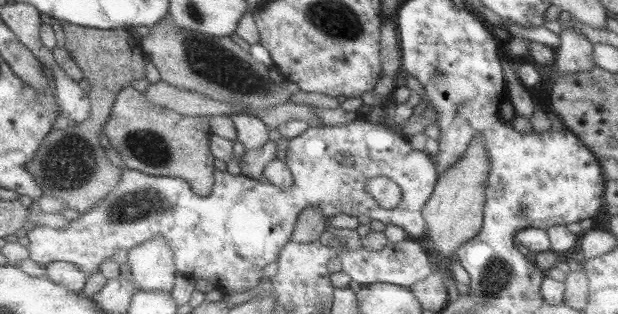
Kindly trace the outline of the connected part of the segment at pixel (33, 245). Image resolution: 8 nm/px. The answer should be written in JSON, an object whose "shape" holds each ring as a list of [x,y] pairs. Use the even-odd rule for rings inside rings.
{"shape":[[[357,119],[347,125],[333,125],[310,128],[291,138],[286,150],[286,162],[294,175],[295,184],[291,190],[283,190],[270,183],[261,183],[245,175],[233,175],[229,171],[217,169],[215,188],[211,195],[203,197],[191,188],[191,183],[181,177],[155,176],[137,170],[123,169],[123,180],[115,192],[101,201],[97,208],[86,212],[81,219],[68,221],[65,229],[53,229],[51,225],[36,226],[29,230],[28,248],[30,259],[46,267],[53,262],[68,261],[79,265],[88,276],[97,273],[97,267],[110,257],[113,259],[116,249],[129,251],[136,245],[149,241],[153,237],[165,238],[176,255],[179,272],[193,280],[205,280],[227,296],[231,293],[243,293],[261,283],[265,267],[273,261],[279,261],[283,248],[292,240],[297,216],[307,207],[321,207],[325,221],[345,214],[357,217],[366,215],[384,225],[397,225],[407,233],[409,239],[421,237],[426,232],[422,209],[430,199],[438,183],[438,170],[425,151],[419,152],[411,147],[403,136],[387,127],[383,121],[371,123],[367,119]],[[384,176],[394,181],[401,188],[401,198],[397,209],[383,209],[367,191],[367,181]]]}

